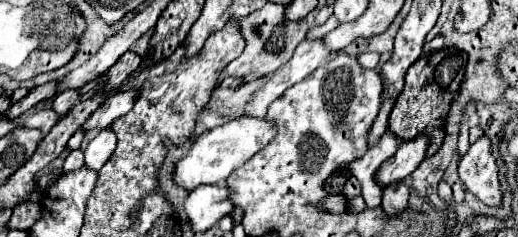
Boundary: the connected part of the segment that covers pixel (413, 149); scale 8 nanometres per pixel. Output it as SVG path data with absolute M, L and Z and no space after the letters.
M419 134L419 138L403 142L397 154L389 158L385 166L381 166L381 184L387 186L389 182L399 182L407 178L423 162L427 146L429 146L429 138L425 134Z

